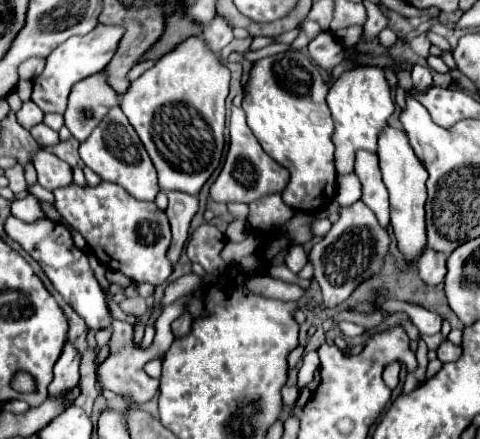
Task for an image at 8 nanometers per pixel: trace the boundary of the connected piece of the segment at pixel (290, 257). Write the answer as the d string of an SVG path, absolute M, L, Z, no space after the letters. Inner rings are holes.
M291 243L291 245L287 247L285 265L287 265L293 273L299 273L299 271L305 267L305 263L307 263L307 253L303 251L303 247L301 247L301 245Z

